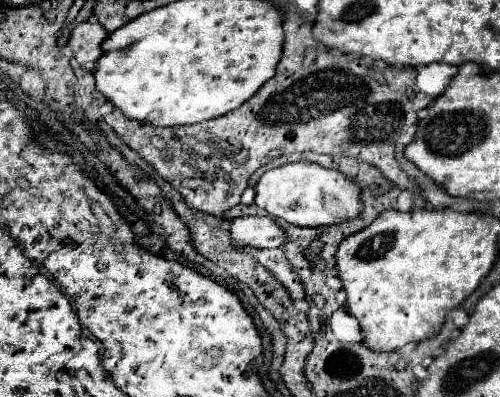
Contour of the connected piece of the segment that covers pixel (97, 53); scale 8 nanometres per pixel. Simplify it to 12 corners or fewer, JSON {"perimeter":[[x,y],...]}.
{"perimeter":[[82,22],[68,46],[78,64],[92,70],[108,38],[102,24]]}

